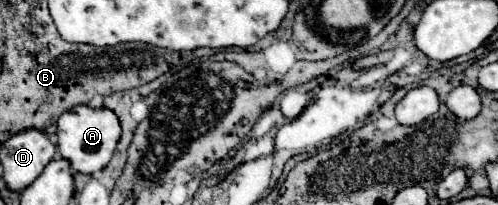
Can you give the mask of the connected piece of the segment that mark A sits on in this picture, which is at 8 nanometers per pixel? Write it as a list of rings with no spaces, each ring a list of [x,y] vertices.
[[[75,106],[73,110],[65,112],[57,120],[57,150],[61,158],[65,158],[71,170],[81,174],[93,174],[103,170],[121,138],[121,124],[117,116],[107,108],[91,108],[91,106]]]

